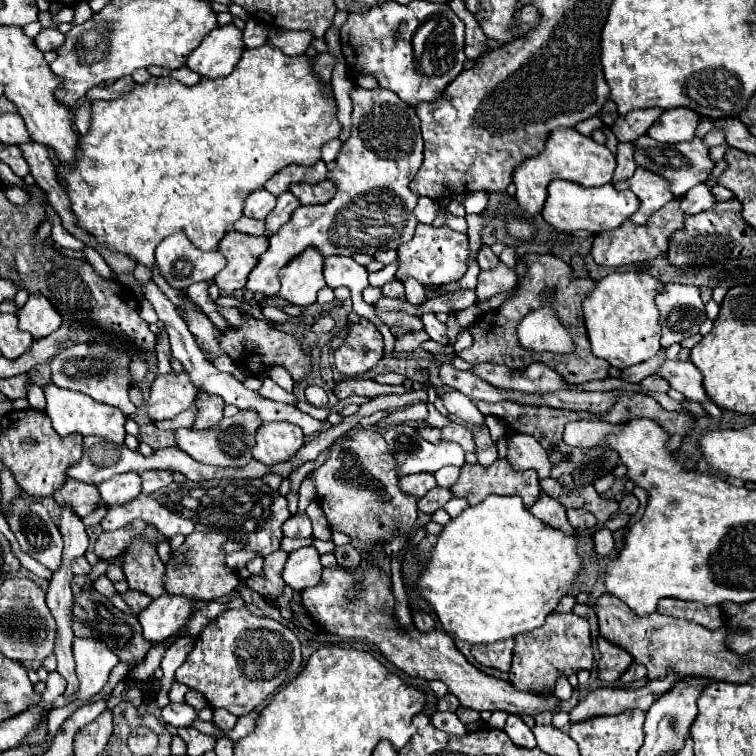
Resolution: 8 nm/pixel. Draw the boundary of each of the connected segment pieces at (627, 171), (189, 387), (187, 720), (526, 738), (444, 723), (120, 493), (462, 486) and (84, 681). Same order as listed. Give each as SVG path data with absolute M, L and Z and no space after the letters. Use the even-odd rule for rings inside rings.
M619 142L619 146L617 146L617 170L615 170L613 182L633 176L635 168L637 168L635 158L633 158L633 150L635 150L633 142Z
M173 370L169 374L161 374L155 378L155 384L151 388L151 396L147 402L149 418L153 420L171 420L183 410L193 406L193 400L197 396L197 386L191 382L189 374L181 370L175 374Z
M183 702L183 704L169 704L161 708L161 716L165 724L179 728L179 726L189 726L197 718L197 712Z
M509 714L507 724L505 724L503 730L511 738L511 742L517 744L517 746L521 746L521 748L535 748L537 746L535 736L529 730L529 726L525 726L525 722L519 716L515 716L515 714Z
M435 712L431 716L431 724L435 728L439 728L439 730L443 730L447 734L455 734L455 736L465 732L465 724L457 718L455 712Z
M135 472L113 476L111 480L97 486L105 504L127 504L141 492L141 476Z
M497 460L495 464L491 464L487 468L483 468L481 464L465 464L465 466L461 466L459 480L451 486L453 496L465 498L469 502L469 506L477 506L489 494L501 494L501 496L517 494L517 496L523 498L523 504L531 508L531 504L539 496L539 490L541 490L541 486L539 486L535 470L513 470L507 460Z
M77 636L73 638L73 658L79 678L77 700L95 696L107 684L111 670L119 664L117 654L113 654L105 642Z

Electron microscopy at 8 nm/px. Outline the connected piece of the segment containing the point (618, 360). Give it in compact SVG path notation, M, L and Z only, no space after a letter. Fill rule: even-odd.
M613 272L599 280L597 288L583 300L583 316L593 354L621 370L655 356L661 350L661 326L655 296L663 290L665 284L649 272Z

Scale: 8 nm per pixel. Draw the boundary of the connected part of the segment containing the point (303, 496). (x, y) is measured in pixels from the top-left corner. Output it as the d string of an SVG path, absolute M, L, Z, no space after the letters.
M307 474L299 488L299 510L305 510L311 500L315 500L315 482L311 480L311 474Z

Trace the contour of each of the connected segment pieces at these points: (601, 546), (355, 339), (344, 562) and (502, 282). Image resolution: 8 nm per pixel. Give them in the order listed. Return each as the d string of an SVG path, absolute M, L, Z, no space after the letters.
M601 530L595 534L593 538L595 542L595 552L601 556L601 558L609 558L611 552L613 552L613 538L611 538L611 532L609 530Z
M367 322L347 326L345 342L335 350L335 366L343 376L367 372L383 358L383 336Z
M345 544L345 546L335 546L333 550L335 558L337 558L337 564L347 568L347 570L355 570L361 562L361 556L359 556L359 550L355 550L351 544Z
M499 262L497 268L479 274L479 284L475 288L477 302L483 302L483 300L487 300L499 292L509 292L515 288L515 284L517 284L515 270L507 268L505 264Z

